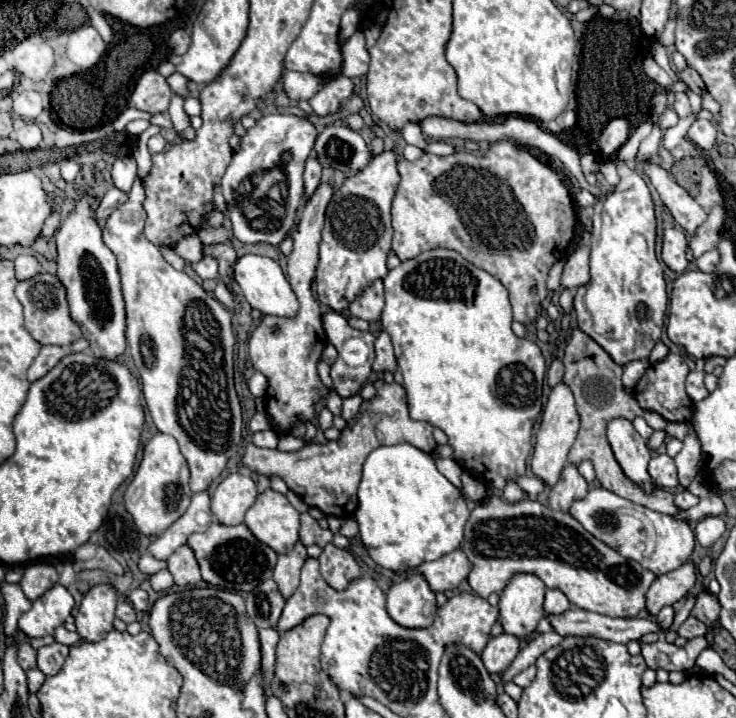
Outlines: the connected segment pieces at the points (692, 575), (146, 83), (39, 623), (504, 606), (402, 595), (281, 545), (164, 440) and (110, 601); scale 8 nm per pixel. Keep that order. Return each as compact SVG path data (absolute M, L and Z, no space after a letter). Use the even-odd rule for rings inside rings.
M687 561L674 571L656 577L656 581L650 585L646 599L648 599L648 611L656 615L664 605L674 605L682 597L688 595L688 591L696 585L698 579L697 567Z
M150 69L138 79L136 89L128 99L128 105L148 113L164 113L170 105L170 99L172 99L172 89L166 77Z
M54 585L42 597L32 601L32 609L22 613L18 627L32 639L52 635L56 627L64 625L66 617L72 613L74 597L62 585Z
M516 573L516 577L512 577L508 581L508 585L504 587L504 591L500 593L500 621L504 625L504 631L522 639L532 637L538 621L544 617L544 593L546 593L546 585L544 581L540 581L540 577L532 575L532 573Z
M408 573L388 589L386 609L388 615L404 627L428 627L434 621L436 595L422 573Z
M266 489L256 497L244 523L258 541L266 543L276 553L288 553L298 541L300 515L282 493L272 489Z
M156 433L144 447L142 463L124 493L124 505L134 517L136 527L144 535L160 535L168 529L178 517L182 517L190 505L192 491L188 487L188 463L180 453L178 441L170 435Z
M96 585L84 595L76 615L76 629L84 641L100 641L114 629L116 601L118 595L110 585Z

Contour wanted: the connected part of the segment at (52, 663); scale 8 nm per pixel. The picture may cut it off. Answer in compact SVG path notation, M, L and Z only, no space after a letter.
M52 643L38 649L38 669L44 675L56 675L60 673L64 661L68 657L68 647L60 643Z

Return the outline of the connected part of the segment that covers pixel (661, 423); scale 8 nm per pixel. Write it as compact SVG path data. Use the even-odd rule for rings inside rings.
M644 411L644 415L640 415L646 419L646 423L652 427L652 429L664 429L666 427L666 421L664 417L660 417L656 411Z

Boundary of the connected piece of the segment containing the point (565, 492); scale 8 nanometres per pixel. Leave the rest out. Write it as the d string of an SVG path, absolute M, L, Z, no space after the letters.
M568 463L562 469L560 481L556 485L550 487L550 507L556 511L568 511L570 503L576 499L582 499L588 491L588 483L586 479L580 475L578 465Z

